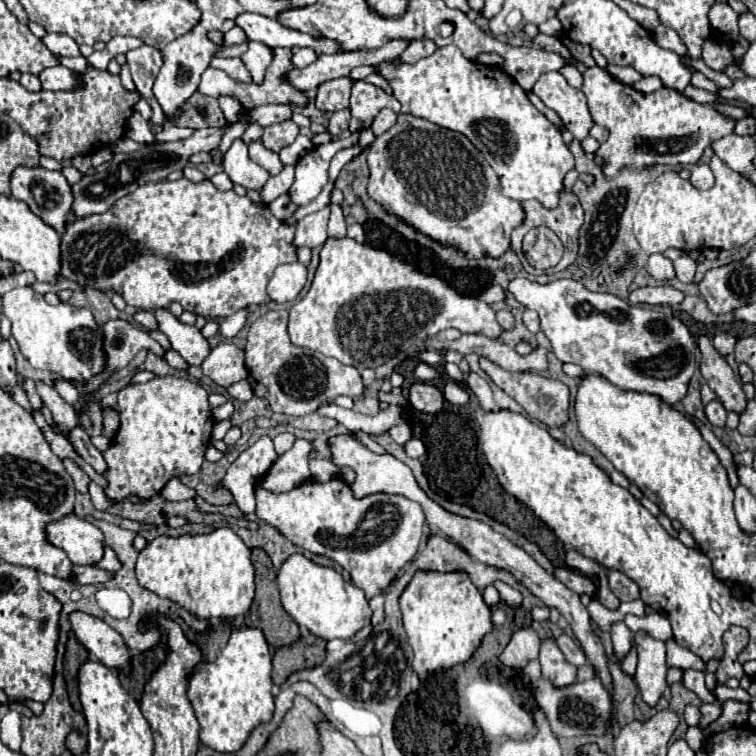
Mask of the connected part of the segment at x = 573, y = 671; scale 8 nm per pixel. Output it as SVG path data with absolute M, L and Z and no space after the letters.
M547 638L541 642L539 662L541 662L543 676L549 678L555 686L571 684L577 678L577 668L565 660L555 638Z

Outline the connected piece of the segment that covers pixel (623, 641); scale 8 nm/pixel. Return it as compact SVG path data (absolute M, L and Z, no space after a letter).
M615 622L611 626L611 640L613 640L613 648L615 648L617 658L623 660L625 654L629 652L629 648L631 648L631 632L629 632L629 628L623 622Z

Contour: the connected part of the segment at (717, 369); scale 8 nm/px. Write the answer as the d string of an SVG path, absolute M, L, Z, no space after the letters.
M699 336L699 350L703 354L701 360L701 374L707 380L709 388L717 394L719 402L725 406L725 410L733 410L741 414L745 410L747 398L741 390L741 382L737 382L731 366L725 362L725 358L715 350L709 336Z

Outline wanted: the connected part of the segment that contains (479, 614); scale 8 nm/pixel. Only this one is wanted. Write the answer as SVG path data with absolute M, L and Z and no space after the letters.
M417 570L399 598L403 612L403 624L413 648L413 670L419 678L429 672L451 668L471 658L481 638L491 630L491 610L485 604L481 592L463 570L433 572Z

